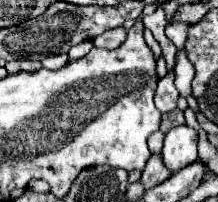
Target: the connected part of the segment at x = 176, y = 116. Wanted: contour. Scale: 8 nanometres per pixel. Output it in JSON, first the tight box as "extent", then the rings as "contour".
{"extent":[160,110,184,134],"contour":[[[172,110],[168,114],[162,114],[160,130],[166,134],[170,128],[174,128],[178,124],[184,124],[184,114],[180,110]]]}

